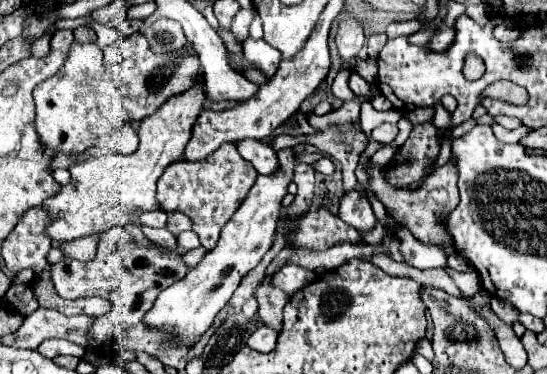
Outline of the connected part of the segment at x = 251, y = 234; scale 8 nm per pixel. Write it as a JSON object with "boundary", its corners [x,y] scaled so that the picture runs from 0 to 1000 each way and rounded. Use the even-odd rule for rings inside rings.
{"boundary":[[[528,396],[514,401],[510,428],[514,428],[514,460],[470,476],[448,540],[408,604],[397,658],[371,684],[367,706],[360,706],[360,717],[353,717],[335,749],[313,759],[287,791],[283,818],[265,845],[265,861],[276,877],[324,888],[331,914],[353,925],[364,909],[364,898],[389,866],[393,840],[419,807],[444,733],[452,733],[463,711],[477,701],[484,674],[499,658],[503,604],[514,572],[514,535],[525,519],[525,492],[536,476],[536,444],[539,444],[536,401]]]}

